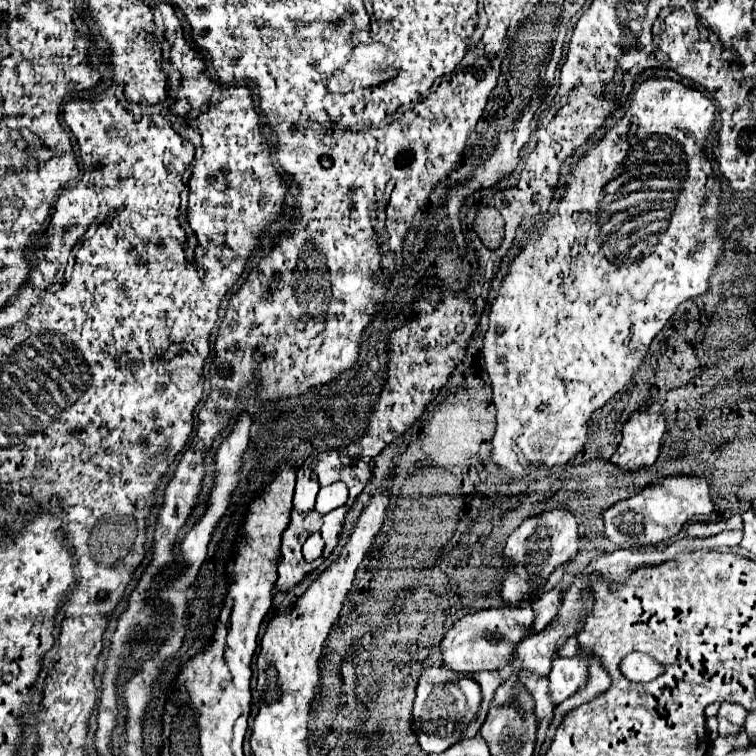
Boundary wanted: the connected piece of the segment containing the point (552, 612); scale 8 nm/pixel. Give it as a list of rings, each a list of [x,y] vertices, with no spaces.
[[[553,589],[547,591],[539,597],[539,601],[535,601],[535,605],[531,605],[535,609],[535,623],[533,623],[533,633],[543,631],[547,625],[553,623],[553,619],[559,613],[561,607],[561,589]]]

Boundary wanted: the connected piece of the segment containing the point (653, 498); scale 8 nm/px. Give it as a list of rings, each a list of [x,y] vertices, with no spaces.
[[[681,475],[663,479],[657,485],[645,487],[637,495],[619,501],[611,509],[603,513],[605,519],[605,535],[619,549],[639,549],[647,545],[665,545],[671,537],[675,537],[685,523],[689,523],[695,515],[709,515],[713,511],[713,503],[709,497],[711,489],[705,477]]]

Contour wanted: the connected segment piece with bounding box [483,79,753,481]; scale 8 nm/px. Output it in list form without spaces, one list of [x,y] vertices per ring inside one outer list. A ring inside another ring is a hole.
[[[649,79],[641,83],[633,93],[631,93],[631,107],[627,111],[627,119],[621,119],[615,127],[609,129],[609,133],[593,145],[593,149],[587,153],[585,159],[577,163],[573,169],[573,177],[569,179],[567,193],[559,201],[557,215],[543,227],[531,227],[527,229],[527,241],[517,259],[511,263],[509,273],[505,275],[501,283],[501,291],[497,299],[493,301],[491,313],[489,313],[489,331],[485,335],[485,365],[487,373],[491,379],[493,387],[493,403],[497,409],[497,431],[491,439],[491,461],[507,471],[511,481],[523,479],[533,467],[545,465],[567,465],[569,461],[575,459],[579,451],[585,449],[587,445],[587,421],[591,415],[603,407],[615,393],[623,391],[629,381],[633,379],[635,371],[643,365],[645,355],[649,351],[651,341],[657,337],[657,333],[667,325],[667,321],[673,317],[675,309],[679,303],[683,303],[687,297],[697,297],[707,291],[707,279],[717,265],[717,261],[723,255],[723,241],[731,233],[735,225],[741,225],[745,215],[753,211],[753,205],[747,205],[743,213],[731,215],[729,225],[725,231],[719,235],[717,225],[719,225],[719,195],[721,195],[721,185],[719,179],[713,175],[713,169],[703,153],[705,139],[709,135],[709,127],[715,117],[715,105],[709,103],[709,99],[699,93],[697,89],[689,89],[679,81],[671,79]],[[615,179],[625,179],[627,181],[627,195],[621,195],[621,189],[617,191],[607,191],[607,185],[613,183]]]

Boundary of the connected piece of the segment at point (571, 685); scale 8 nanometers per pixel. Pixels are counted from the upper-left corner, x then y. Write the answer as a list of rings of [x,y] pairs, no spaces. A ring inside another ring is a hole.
[[[557,657],[553,661],[553,669],[549,673],[549,681],[551,681],[549,689],[551,689],[555,703],[559,705],[561,701],[569,699],[575,691],[579,691],[583,685],[587,685],[587,679],[589,679],[587,661],[583,661],[579,657],[571,657],[571,659]]]

